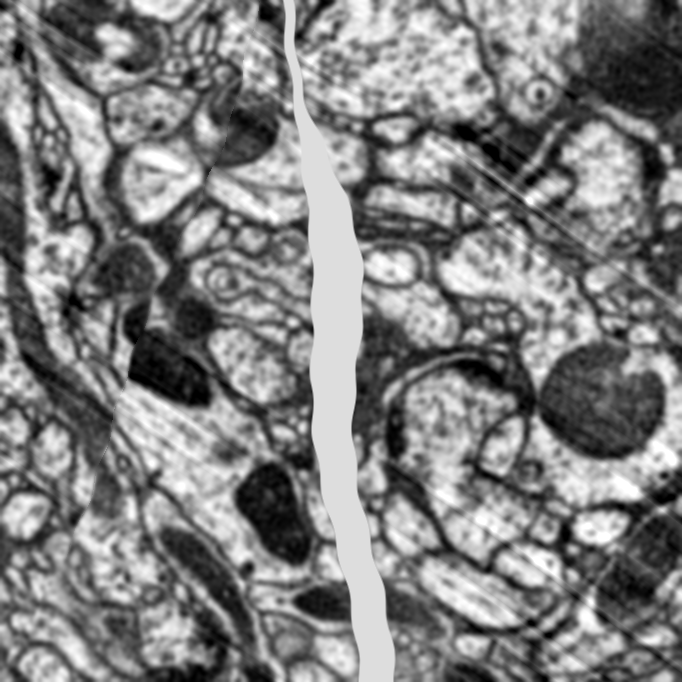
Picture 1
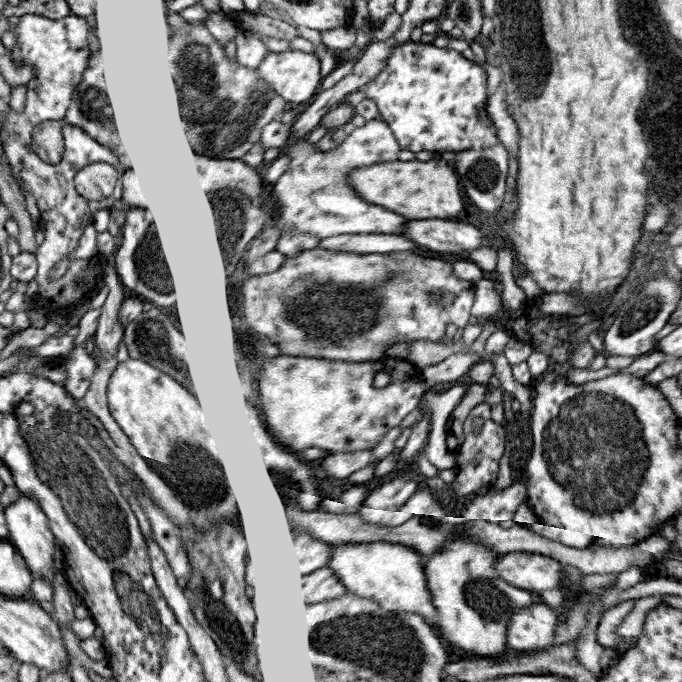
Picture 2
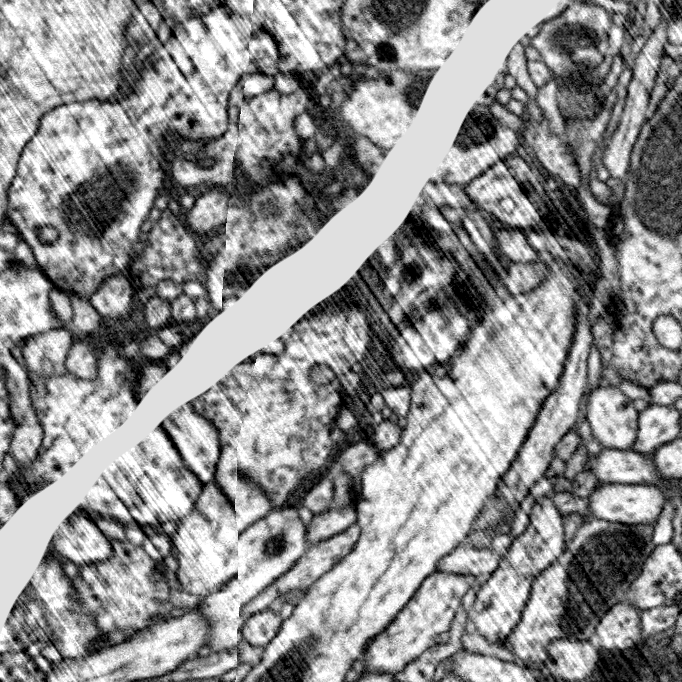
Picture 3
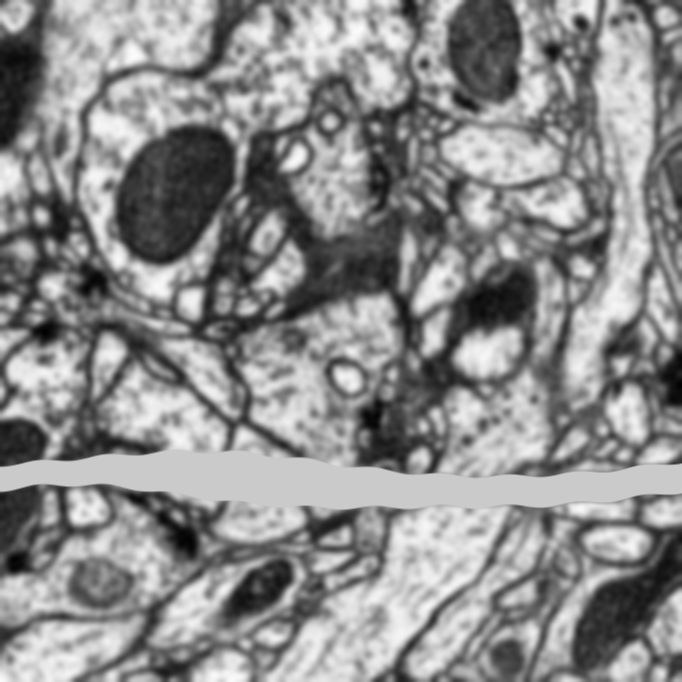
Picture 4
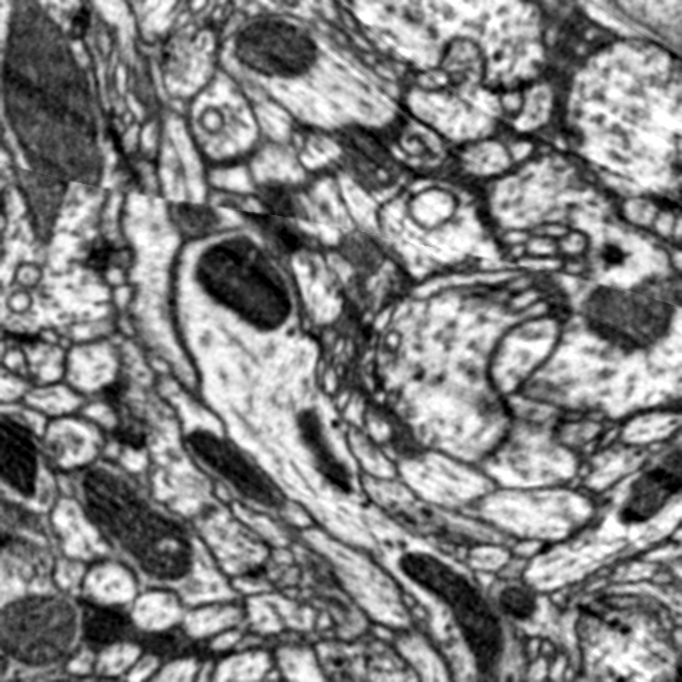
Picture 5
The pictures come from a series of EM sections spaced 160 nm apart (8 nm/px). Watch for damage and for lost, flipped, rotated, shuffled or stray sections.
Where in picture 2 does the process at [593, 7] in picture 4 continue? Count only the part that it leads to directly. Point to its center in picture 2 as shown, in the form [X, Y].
[297, 77]

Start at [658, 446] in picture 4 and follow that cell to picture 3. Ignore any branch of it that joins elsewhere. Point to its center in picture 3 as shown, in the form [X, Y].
[656, 426]

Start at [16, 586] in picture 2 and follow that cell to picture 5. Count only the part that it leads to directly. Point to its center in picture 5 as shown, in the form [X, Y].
[71, 442]

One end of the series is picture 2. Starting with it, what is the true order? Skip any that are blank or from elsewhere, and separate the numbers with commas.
2, 1, 5, 3, 4

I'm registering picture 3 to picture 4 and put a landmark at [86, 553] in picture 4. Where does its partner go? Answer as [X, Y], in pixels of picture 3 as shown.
[82, 586]

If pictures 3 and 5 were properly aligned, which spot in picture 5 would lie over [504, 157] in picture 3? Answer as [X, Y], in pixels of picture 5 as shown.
[224, 83]

